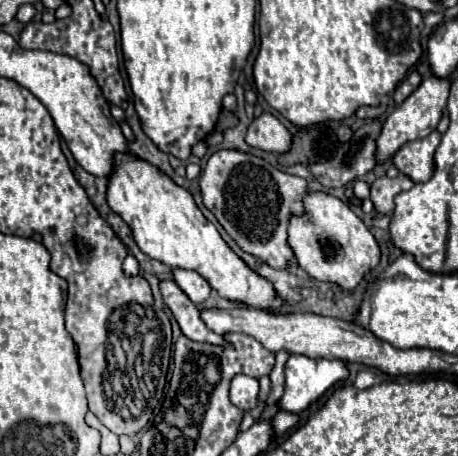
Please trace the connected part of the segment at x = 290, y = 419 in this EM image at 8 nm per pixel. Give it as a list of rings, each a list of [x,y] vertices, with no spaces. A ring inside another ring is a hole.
[[[279,412],[279,414],[273,418],[273,430],[275,430],[277,436],[281,436],[281,434],[285,434],[289,428],[293,428],[297,422],[299,422],[299,414]]]

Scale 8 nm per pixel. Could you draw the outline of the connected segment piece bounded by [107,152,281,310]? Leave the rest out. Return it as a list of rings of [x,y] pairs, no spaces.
[[[115,152],[113,170],[107,176],[107,204],[111,206],[113,212],[117,212],[129,224],[137,246],[147,256],[157,258],[171,268],[179,266],[179,268],[197,270],[211,284],[211,288],[215,288],[219,292],[219,296],[223,296],[227,300],[239,300],[239,302],[251,304],[255,308],[271,308],[271,310],[281,306],[281,298],[275,294],[271,282],[267,282],[265,278],[255,274],[251,268],[247,268],[245,262],[225,244],[225,240],[219,236],[217,228],[209,220],[205,220],[205,216],[197,208],[193,196],[185,188],[177,186],[163,170],[159,170],[151,162],[135,156],[133,152]]]

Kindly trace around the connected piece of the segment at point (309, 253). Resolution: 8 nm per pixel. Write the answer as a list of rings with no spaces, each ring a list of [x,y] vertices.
[[[311,192],[305,196],[305,214],[291,218],[289,244],[295,252],[297,264],[307,270],[311,278],[333,282],[345,290],[355,290],[363,276],[381,260],[381,248],[361,218],[357,218],[343,200],[323,192]]]

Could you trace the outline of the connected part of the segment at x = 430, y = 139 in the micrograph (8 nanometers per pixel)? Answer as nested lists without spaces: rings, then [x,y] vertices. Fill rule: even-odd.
[[[435,130],[421,140],[403,144],[403,148],[399,148],[391,160],[397,170],[409,176],[413,182],[427,182],[433,174],[433,152],[439,146],[439,140],[441,134]]]

